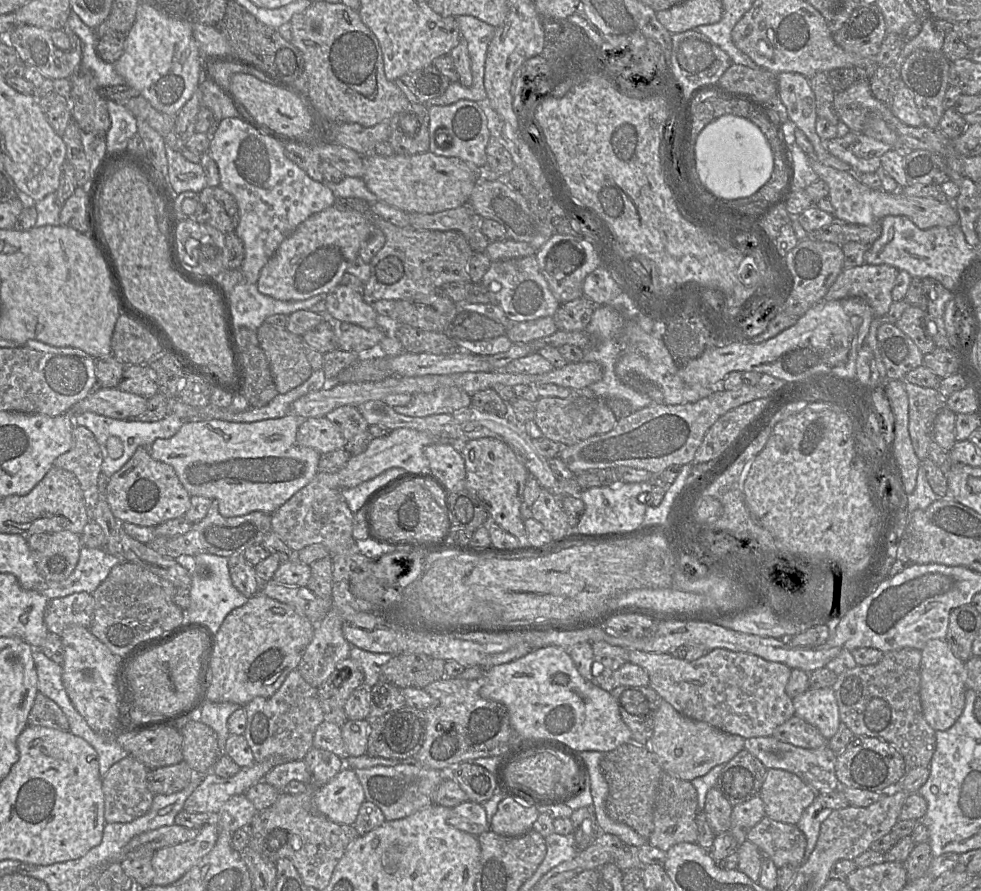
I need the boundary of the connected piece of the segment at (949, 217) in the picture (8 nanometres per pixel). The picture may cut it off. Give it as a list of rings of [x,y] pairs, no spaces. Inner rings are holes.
[[[810,159],[810,166],[819,179],[824,180],[829,187],[828,198],[834,207],[836,221],[866,226],[881,221],[887,215],[893,215],[907,217],[922,230],[936,226],[959,225],[959,215],[954,201],[939,201],[935,198],[905,195],[900,191],[885,192],[882,189],[872,189],[864,185],[852,171],[837,170],[823,165],[817,159]]]

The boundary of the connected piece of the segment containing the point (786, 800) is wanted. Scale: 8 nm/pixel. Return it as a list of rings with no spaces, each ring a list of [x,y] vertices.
[[[768,769],[759,795],[767,817],[787,824],[797,824],[817,793],[794,773]]]

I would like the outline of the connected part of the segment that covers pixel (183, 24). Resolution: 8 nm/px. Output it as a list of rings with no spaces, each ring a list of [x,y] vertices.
[[[142,2],[127,33],[125,51],[113,65],[125,83],[138,90],[155,109],[176,115],[202,81],[202,55],[193,36],[191,20],[174,17]]]

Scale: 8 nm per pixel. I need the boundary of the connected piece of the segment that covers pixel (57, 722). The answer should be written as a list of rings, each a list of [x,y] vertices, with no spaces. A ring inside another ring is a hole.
[[[40,692],[37,693],[29,713],[28,725],[69,731],[69,721],[62,709]]]

